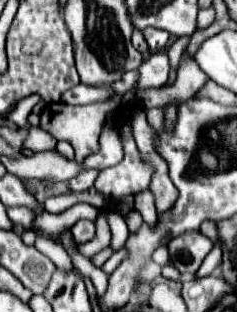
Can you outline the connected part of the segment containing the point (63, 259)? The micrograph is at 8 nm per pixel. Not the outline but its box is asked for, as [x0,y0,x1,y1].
[36,237,72,271]

